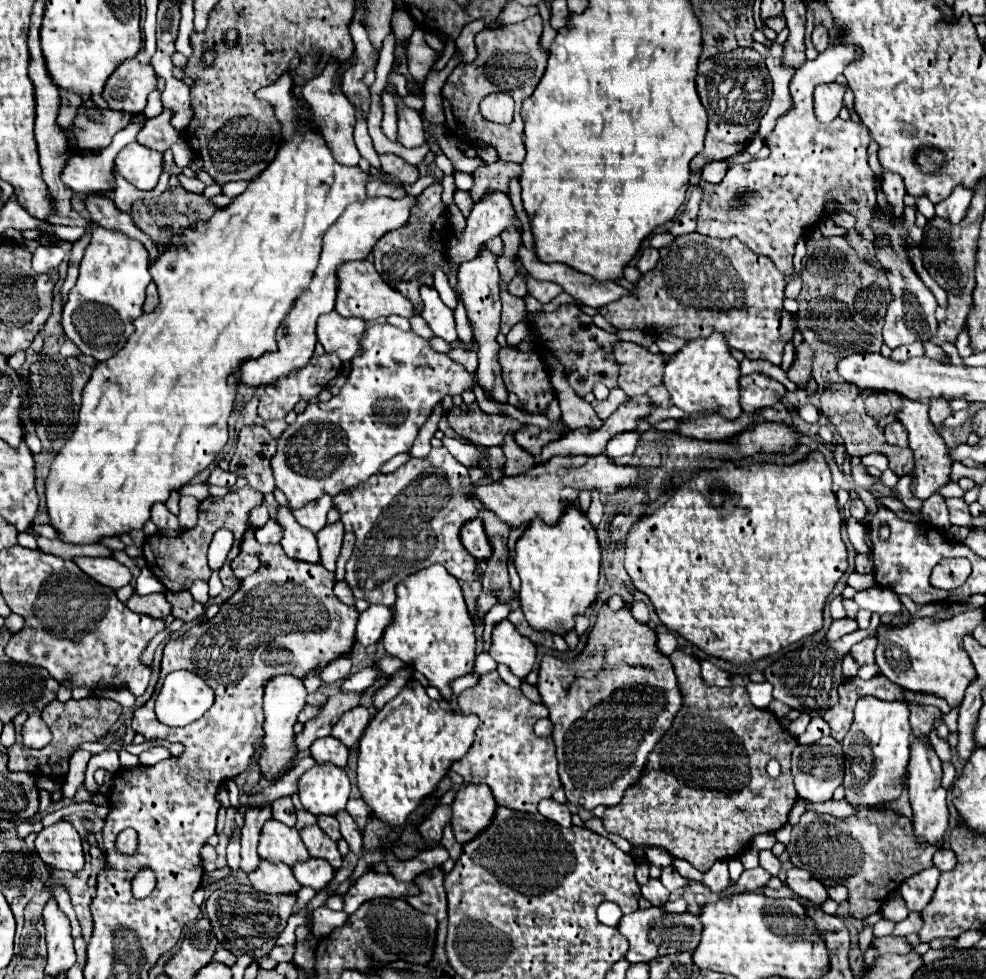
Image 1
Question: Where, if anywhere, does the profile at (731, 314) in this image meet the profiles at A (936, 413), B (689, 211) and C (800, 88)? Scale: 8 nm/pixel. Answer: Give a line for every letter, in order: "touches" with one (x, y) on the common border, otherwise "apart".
A: apart
B: touches (685, 233)
C: touches (758, 253)

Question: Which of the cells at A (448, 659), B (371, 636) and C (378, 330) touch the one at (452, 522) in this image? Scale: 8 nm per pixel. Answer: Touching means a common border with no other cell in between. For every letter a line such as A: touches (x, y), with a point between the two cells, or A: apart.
A: touches (421, 569)
B: touches (380, 604)
C: touches (357, 485)

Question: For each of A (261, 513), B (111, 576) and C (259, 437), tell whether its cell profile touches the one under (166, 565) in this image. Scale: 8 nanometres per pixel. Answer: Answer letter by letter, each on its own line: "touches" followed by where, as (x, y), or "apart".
A: touches (249, 511)
B: apart
C: touches (255, 489)

